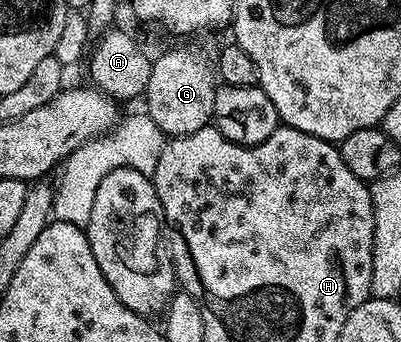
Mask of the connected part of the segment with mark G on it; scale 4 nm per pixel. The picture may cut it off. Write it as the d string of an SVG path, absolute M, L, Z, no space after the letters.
M182 44L179 48L170 48L167 52L160 53L158 57L156 55L153 57L148 74L148 86L144 93L144 101L146 100L144 111L152 118L152 122L156 122L156 126L160 126L163 137L196 134L196 130L207 127L213 121L217 93L216 72L211 61L210 64L206 61L206 56L200 49L193 48L190 44Z

